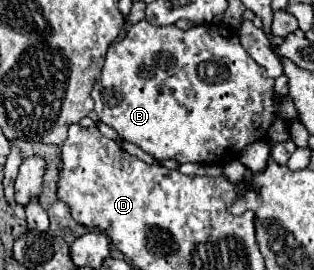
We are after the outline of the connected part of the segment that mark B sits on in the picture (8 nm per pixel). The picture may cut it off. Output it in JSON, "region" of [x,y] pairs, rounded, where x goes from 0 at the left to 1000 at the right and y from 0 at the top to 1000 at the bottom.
{"region":[[[452,74],[452,81],[427,89],[427,96],[414,96],[414,111],[401,119],[401,133],[389,148],[350,163],[344,200],[338,200],[338,230],[331,230],[331,252],[325,252],[325,274],[306,296],[299,333],[293,333],[293,363],[306,378],[306,422],[312,422],[318,452],[331,452],[350,474],[363,474],[389,519],[446,541],[459,563],[471,563],[497,593],[554,585],[567,600],[637,600],[637,607],[701,607],[701,615],[713,615],[713,607],[726,607],[726,593],[752,593],[783,533],[815,526],[815,519],[841,519],[847,511],[847,481],[854,481],[854,467],[866,459],[866,444],[879,430],[898,430],[911,452],[924,452],[930,437],[949,430],[930,370],[917,356],[911,363],[885,363],[873,348],[873,333],[866,333],[873,296],[841,289],[834,267],[841,259],[771,178],[758,126],[745,111],[732,111],[732,104],[707,104],[707,96],[682,96],[682,89],[611,96],[605,111],[573,111],[567,96],[503,96],[497,104],[497,96],[471,89],[465,74]]]}

